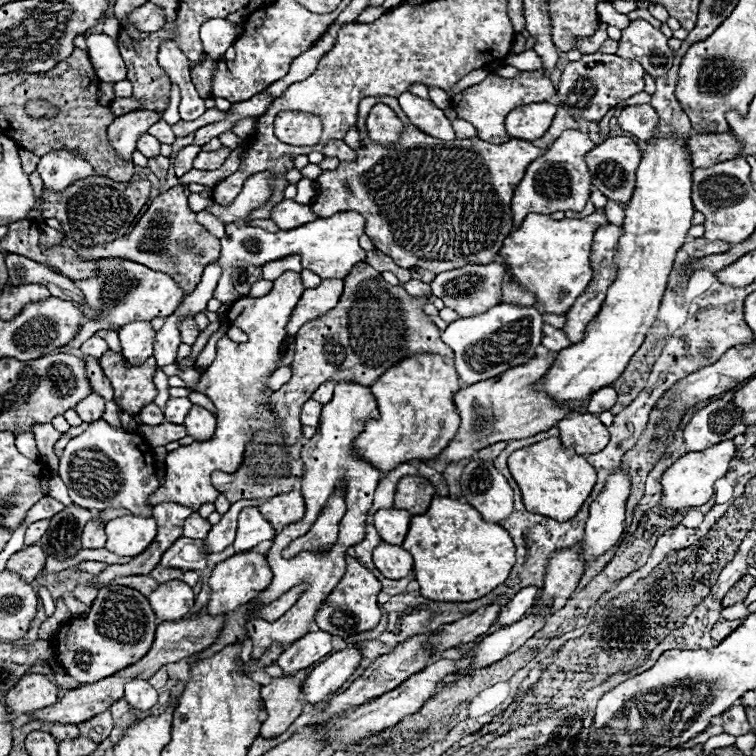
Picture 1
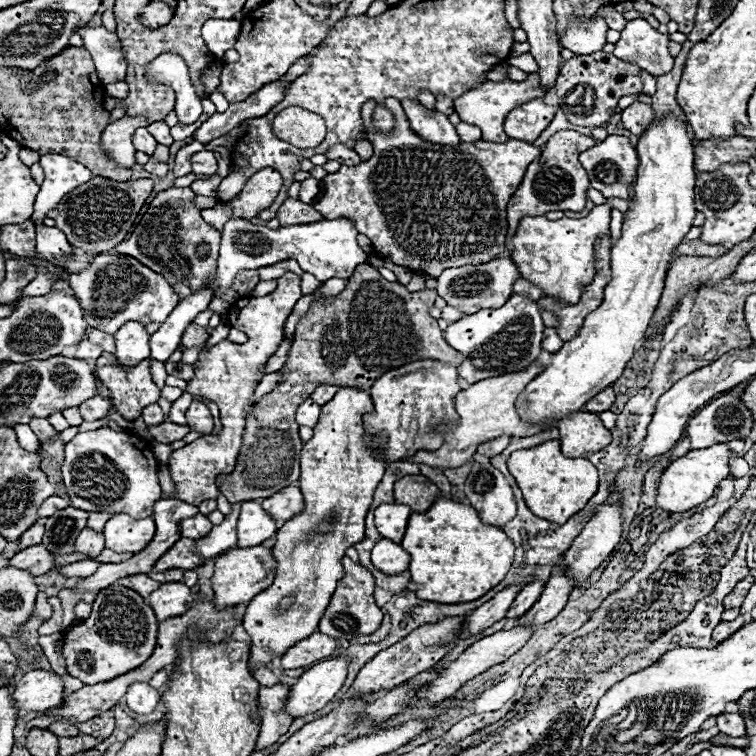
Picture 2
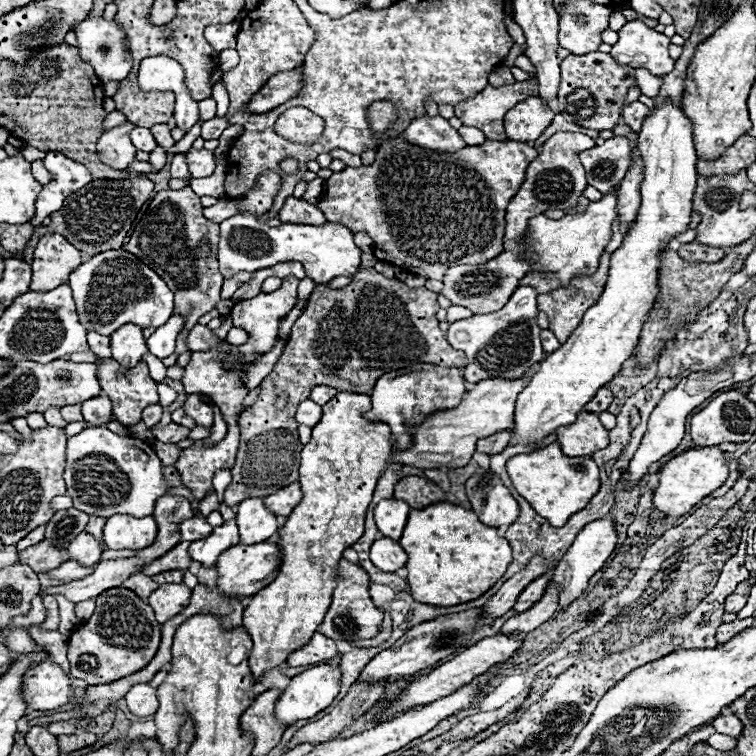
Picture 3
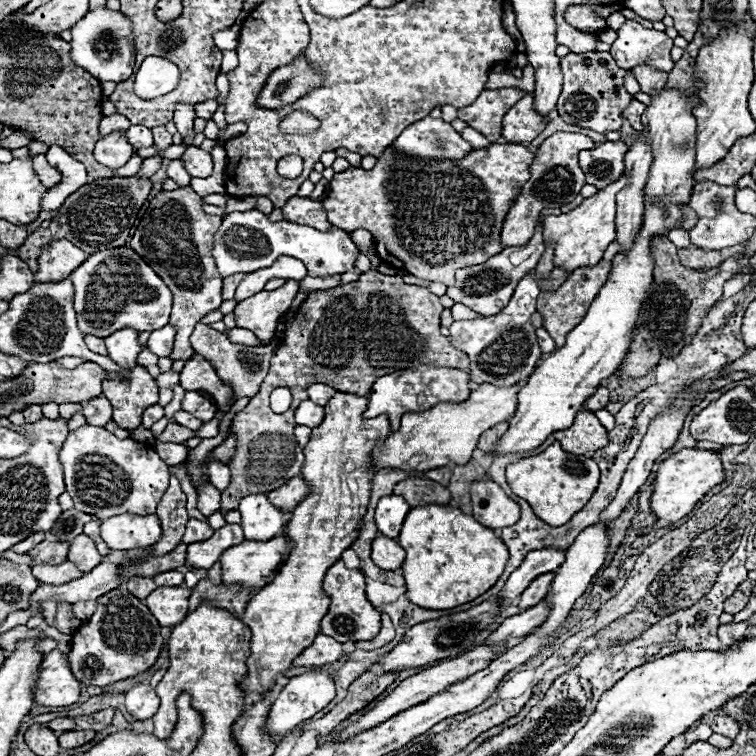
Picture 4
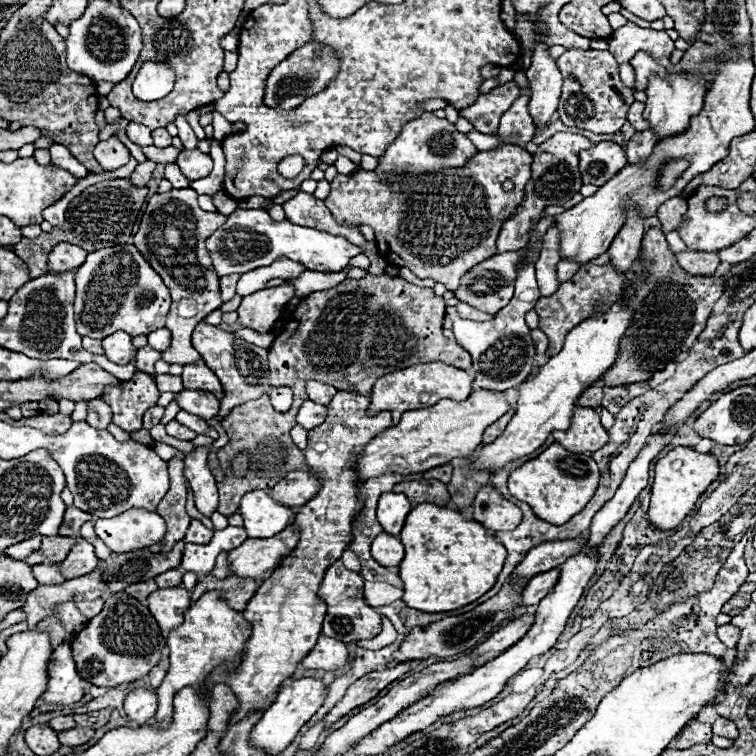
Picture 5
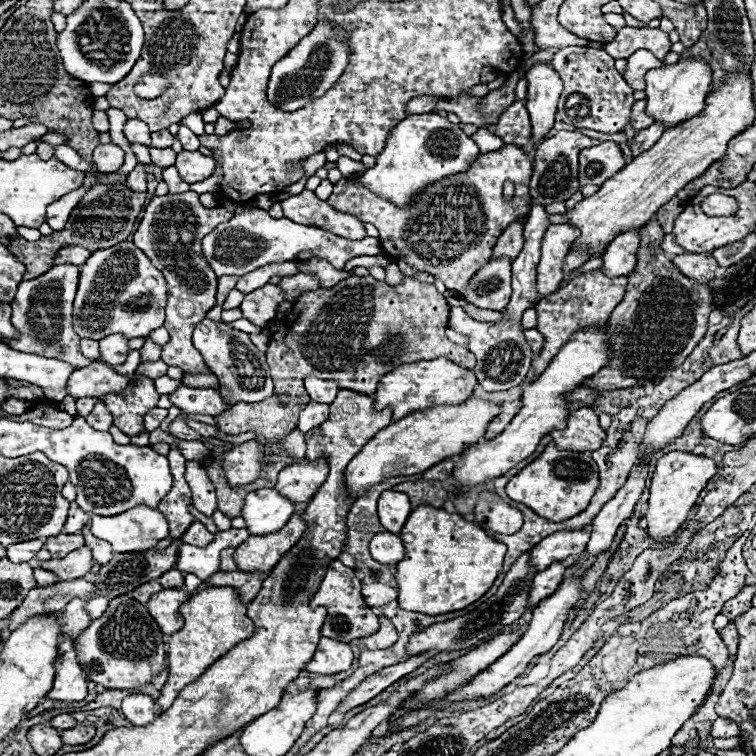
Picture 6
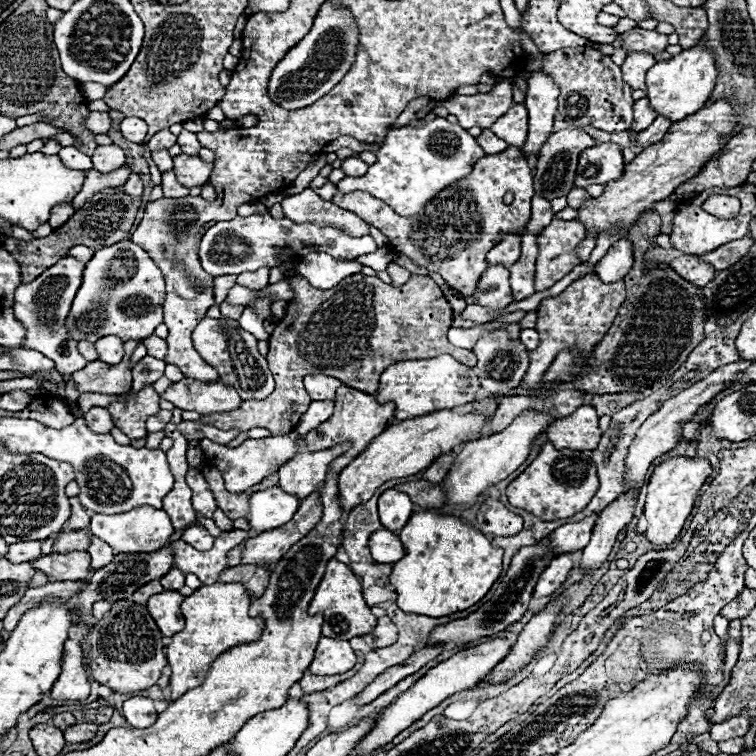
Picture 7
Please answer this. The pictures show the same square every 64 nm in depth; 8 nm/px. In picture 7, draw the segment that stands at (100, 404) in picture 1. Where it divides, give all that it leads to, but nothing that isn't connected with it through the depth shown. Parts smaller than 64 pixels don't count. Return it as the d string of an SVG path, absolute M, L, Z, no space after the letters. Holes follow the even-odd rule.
M94 406L88 414L84 414L84 418L86 418L86 424L90 426L90 430L94 430L96 434L106 434L114 428L110 412L102 406Z

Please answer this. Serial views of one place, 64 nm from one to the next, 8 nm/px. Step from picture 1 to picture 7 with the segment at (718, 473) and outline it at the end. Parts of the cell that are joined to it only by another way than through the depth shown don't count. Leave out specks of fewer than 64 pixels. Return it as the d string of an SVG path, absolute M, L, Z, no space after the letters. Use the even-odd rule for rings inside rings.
M674 456L662 460L648 482L648 498L646 498L646 520L648 530L646 536L652 544L670 544L678 538L686 518L690 516L696 498L702 490L702 484L712 474L712 466L704 458L688 458L688 456Z

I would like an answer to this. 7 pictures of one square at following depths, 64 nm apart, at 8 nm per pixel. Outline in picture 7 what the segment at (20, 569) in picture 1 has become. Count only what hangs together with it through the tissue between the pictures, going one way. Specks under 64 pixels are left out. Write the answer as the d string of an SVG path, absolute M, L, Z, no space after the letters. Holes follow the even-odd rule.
M76 530L76 532L62 532L58 536L54 536L54 552L70 552L70 550L88 550L90 546L90 534L84 530Z

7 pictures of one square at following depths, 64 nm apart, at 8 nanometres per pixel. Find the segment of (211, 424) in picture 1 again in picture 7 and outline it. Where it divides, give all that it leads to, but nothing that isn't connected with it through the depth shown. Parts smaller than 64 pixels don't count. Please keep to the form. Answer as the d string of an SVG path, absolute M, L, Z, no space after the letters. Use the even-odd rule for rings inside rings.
M184 378L180 382L174 382L164 394L162 398L170 400L176 408L180 410L194 410L202 416L208 414L220 414L220 412L230 412L236 410L238 404L242 402L238 398L238 392L232 386L218 382L200 382L200 380L192 380L192 378Z

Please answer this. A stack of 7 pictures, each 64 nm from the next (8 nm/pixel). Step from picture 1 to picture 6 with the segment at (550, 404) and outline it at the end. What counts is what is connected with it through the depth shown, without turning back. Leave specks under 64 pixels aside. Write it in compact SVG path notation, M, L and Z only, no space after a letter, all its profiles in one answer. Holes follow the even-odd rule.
M470 396L464 404L442 404L434 408L426 408L422 412L412 412L398 422L392 422L384 430L380 430L348 464L346 468L346 484L350 496L356 500L360 490L368 490L370 486L392 478L392 476L410 476L426 472L438 462L460 456L466 448L478 444L488 428L488 424L500 414L500 404L490 402L486 398Z

